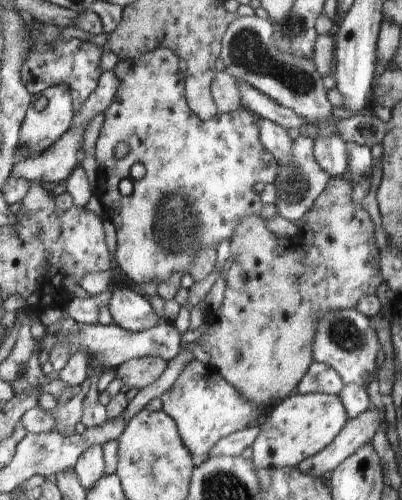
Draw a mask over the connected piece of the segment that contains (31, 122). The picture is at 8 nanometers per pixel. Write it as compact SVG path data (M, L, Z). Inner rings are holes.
M55 85L33 94L32 103L27 109L19 131L20 146L28 151L27 157L35 157L57 142L59 137L73 126L74 114L74 104L67 87Z

